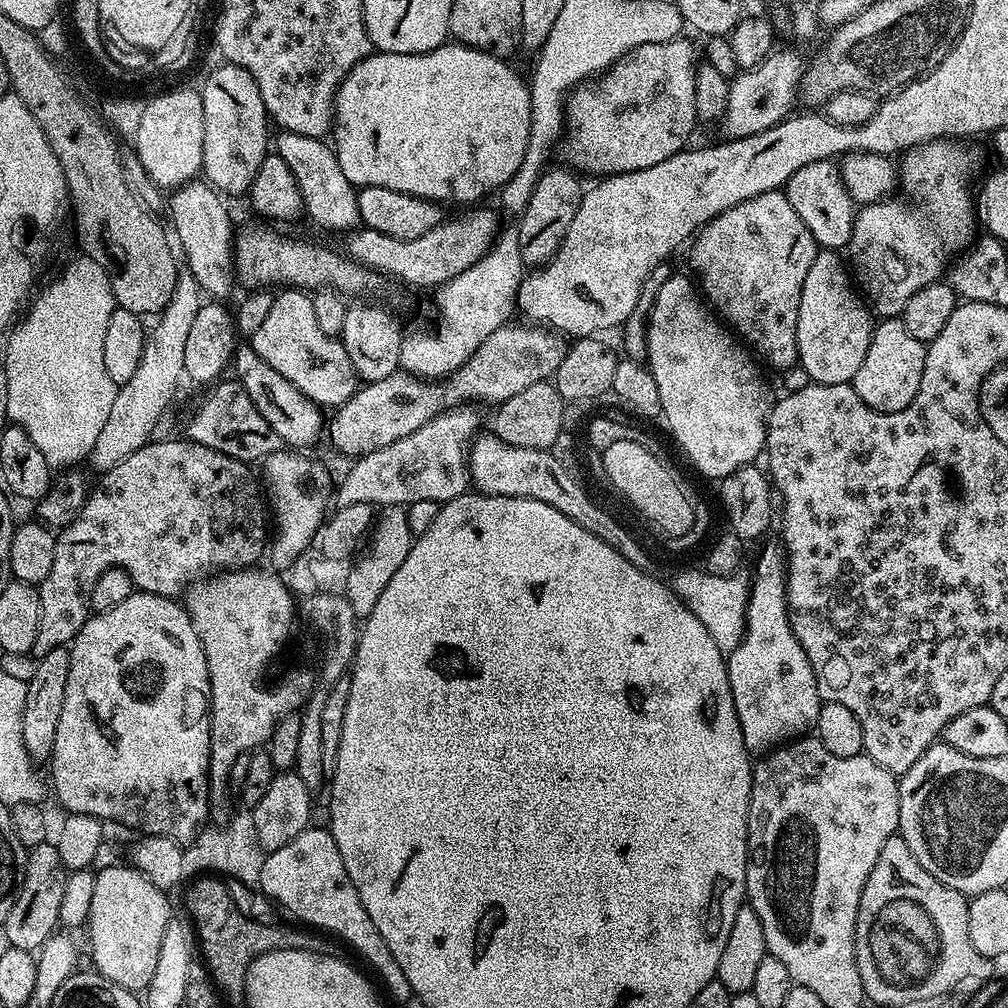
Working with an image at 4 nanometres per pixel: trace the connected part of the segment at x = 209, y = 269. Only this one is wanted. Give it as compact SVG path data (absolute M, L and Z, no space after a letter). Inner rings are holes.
M197 178L195 180L190 180L186 184L181 184L179 188L175 189L171 193L172 196L169 198L167 197L166 200L166 208L168 204L168 212L170 215L172 215L172 228L171 231L174 233L176 231L176 236L178 239L180 239L180 248L182 251L184 251L184 256L186 259L188 259L188 264L186 264L187 271L191 272L192 277L195 278L195 280L198 282L198 286L200 287L201 293L205 297L208 298L215 298L217 301L224 302L227 301L227 296L231 294L232 292L232 280L234 284L234 228L232 232L232 220L230 217L228 217L228 208L226 205L223 204L221 193L217 192L215 188L209 186L203 179Z

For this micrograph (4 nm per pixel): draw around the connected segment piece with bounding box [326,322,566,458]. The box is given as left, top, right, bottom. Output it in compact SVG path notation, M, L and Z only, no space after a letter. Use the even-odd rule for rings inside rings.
M509 322L494 330L494 334L474 350L472 357L443 382L425 382L403 370L381 380L367 381L331 413L326 436L332 439L333 446L342 455L359 458L382 446L390 446L390 442L398 442L398 438L406 438L406 434L414 434L414 430L430 422L439 412L469 402L480 402L476 400L499 406L514 398L514 394L522 394L526 386L551 381L564 357L565 341L555 331L543 326L519 323Z

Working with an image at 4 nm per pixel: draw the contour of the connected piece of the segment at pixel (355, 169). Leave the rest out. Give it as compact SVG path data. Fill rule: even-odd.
M445 42L440 45L439 48L430 50L429 52L419 52L418 54L398 54L397 52L381 52L379 50L373 51L366 59L362 62L358 62L350 70L350 74L346 74L346 78L341 82L340 88L336 92L336 106L334 109L334 151L338 162L342 166L342 174L346 174L346 178L350 178L350 182L357 186L366 187L385 187L386 190L398 191L402 194L414 195L419 199L426 199L430 201L439 202L441 205L447 206L446 204L468 204L464 206L472 206L480 200L483 196L488 196L495 193L501 188L506 182L510 182L510 178L514 178L514 170L518 170L518 166L522 166L522 158L526 154L526 146L528 145L528 139L530 138L530 98L532 93L530 91L530 84L527 79L524 80L511 68L507 59L499 56L491 56L488 52L483 52L477 48L471 48L465 44L459 42Z

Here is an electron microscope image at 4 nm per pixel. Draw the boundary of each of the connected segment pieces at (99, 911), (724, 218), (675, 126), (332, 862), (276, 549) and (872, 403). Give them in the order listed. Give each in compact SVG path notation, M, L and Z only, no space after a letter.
M119 862L95 873L86 931L92 943L95 971L123 988L144 990L150 978L154 978L162 934L166 934L166 926L173 919L174 912L164 897L167 896L165 889L154 886L154 882L135 866L123 866Z
M780 190L758 194L718 214L696 233L690 247L692 268L700 275L698 284L707 303L735 329L739 339L746 342L747 347L761 361L764 359L776 368L795 365L798 360L798 306L802 298L802 286L806 282L806 274L810 274L810 266L816 257L818 245L806 222L802 222L794 206L790 206L787 195Z
M661 38L653 44L633 48L608 71L601 72L591 82L576 85L564 102L566 139L562 149L564 148L565 158L569 160L567 163L573 169L581 168L584 172L615 174L646 170L685 151L692 131L698 128L694 106L694 78L697 67L696 48L690 41Z
M309 826L302 834L298 834L298 838L286 842L286 846L268 852L264 858L258 888L270 899L277 900L290 915L297 916L304 923L301 925L341 936L384 979L389 994L400 1003L400 1006L407 1005L408 1001L413 999L410 982L406 982L402 966L394 962L390 946L382 942L378 926L370 922L370 914L366 914L366 906L362 906L362 898L358 898L354 882L350 882L350 874L346 874L346 866L342 866L338 842L334 842L327 827Z
M281 450L265 457L262 464L272 521L268 559L270 558L273 564L271 567L278 568L276 570L280 572L287 571L296 557L315 541L315 535L323 525L323 512L327 502L330 502L334 488L334 480L331 480L327 470L304 456L307 455Z
M884 318L873 327L872 341L866 350L866 358L862 358L862 366L858 366L856 377L850 381L856 393L876 412L897 412L906 406L910 406L912 399L918 394L922 382L922 370L924 369L925 341L914 338L906 330L903 319Z

